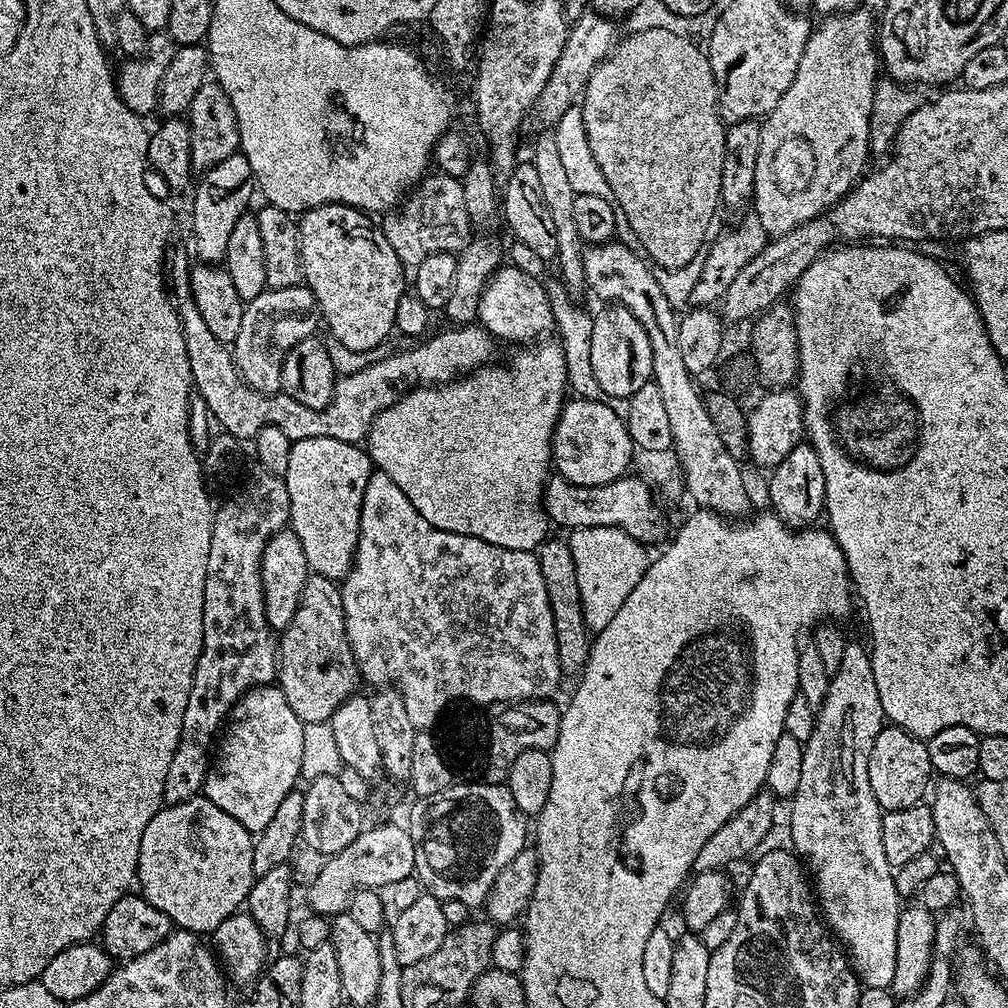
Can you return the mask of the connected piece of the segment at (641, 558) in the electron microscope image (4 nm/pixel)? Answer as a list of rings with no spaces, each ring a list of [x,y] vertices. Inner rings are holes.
[[[594,526],[593,528],[574,528],[567,533],[566,539],[570,546],[570,554],[574,556],[574,574],[578,578],[578,594],[580,595],[580,605],[584,621],[589,633],[601,632],[608,625],[610,618],[622,610],[626,598],[638,586],[638,582],[648,571],[650,556],[647,556],[645,545],[640,544],[630,534],[626,534],[621,528],[611,528],[610,526]]]

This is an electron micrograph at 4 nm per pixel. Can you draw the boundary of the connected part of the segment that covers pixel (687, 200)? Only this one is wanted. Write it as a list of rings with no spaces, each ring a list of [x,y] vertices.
[[[644,28],[641,30],[641,32],[636,32],[633,34],[633,36],[628,36],[624,41],[623,40],[624,37],[619,41],[619,43],[615,45],[615,47],[613,47],[612,51],[608,53],[608,57],[604,60],[601,60],[600,63],[596,65],[596,69],[590,74],[590,78],[586,82],[586,86],[584,87],[584,91],[582,93],[582,107],[580,108],[580,117],[582,117],[584,120],[586,138],[588,139],[590,150],[594,154],[594,162],[598,162],[598,170],[602,172],[602,178],[606,178],[606,186],[610,186],[610,190],[612,191],[611,199],[614,201],[615,207],[618,209],[623,223],[630,230],[634,230],[634,234],[636,235],[636,244],[639,245],[640,248],[641,246],[644,247],[644,250],[642,249],[643,255],[647,257],[647,259],[651,261],[651,263],[655,265],[657,269],[686,268],[689,267],[693,261],[695,261],[692,259],[694,259],[696,255],[697,257],[701,255],[702,249],[705,247],[706,241],[709,239],[708,227],[711,226],[712,219],[714,219],[716,216],[716,208],[719,209],[721,207],[720,187],[722,186],[722,162],[724,161],[724,133],[726,131],[726,125],[720,118],[720,109],[716,103],[716,79],[710,70],[710,62],[708,61],[707,51],[705,51],[701,45],[699,48],[699,46],[696,45],[694,41],[687,40],[686,37],[679,36],[678,33],[671,32],[671,30],[668,28]]]

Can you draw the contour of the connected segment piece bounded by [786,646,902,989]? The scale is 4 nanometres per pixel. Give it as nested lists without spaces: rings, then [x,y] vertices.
[[[845,647],[842,666],[831,673],[826,696],[815,714],[814,734],[803,744],[802,778],[798,790],[790,797],[792,817],[787,817],[786,823],[792,829],[792,846],[810,873],[819,911],[831,935],[846,949],[857,980],[864,988],[890,989],[902,897],[896,889],[894,869],[886,862],[886,850],[882,850],[882,809],[870,790],[870,750],[886,721],[874,682],[872,658],[865,649],[863,652],[860,648]]]

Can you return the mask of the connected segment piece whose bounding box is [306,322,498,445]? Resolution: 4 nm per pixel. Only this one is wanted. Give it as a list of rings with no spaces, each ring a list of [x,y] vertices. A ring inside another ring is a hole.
[[[473,322],[449,329],[449,332],[440,332],[437,336],[429,335],[413,343],[416,344],[413,348],[404,348],[393,356],[384,356],[349,376],[341,375],[327,406],[307,409],[306,435],[310,438],[338,438],[338,442],[359,445],[367,437],[376,415],[389,408],[395,400],[399,400],[405,390],[413,386],[445,383],[461,374],[471,374],[491,361],[488,359],[498,344],[492,333],[484,329],[483,324]]]

